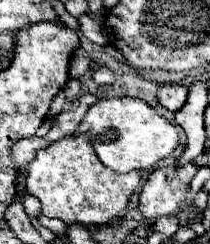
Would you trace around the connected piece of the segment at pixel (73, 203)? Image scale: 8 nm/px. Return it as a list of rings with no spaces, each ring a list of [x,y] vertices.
[[[71,134],[49,144],[45,150],[37,150],[27,174],[27,192],[41,200],[45,216],[59,218],[65,224],[85,224],[87,228],[113,224],[115,218],[125,216],[127,202],[139,184],[139,170],[119,174],[103,166],[87,134]]]

